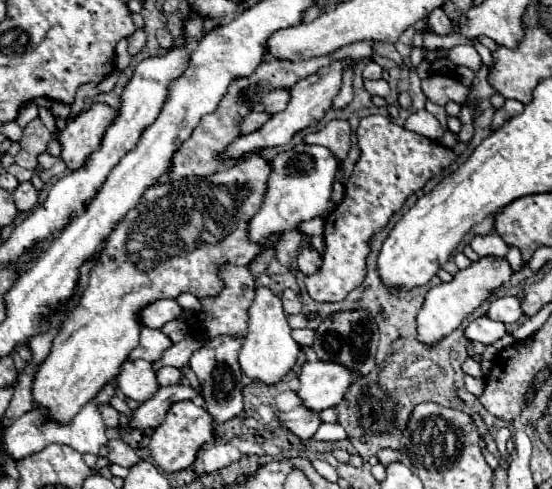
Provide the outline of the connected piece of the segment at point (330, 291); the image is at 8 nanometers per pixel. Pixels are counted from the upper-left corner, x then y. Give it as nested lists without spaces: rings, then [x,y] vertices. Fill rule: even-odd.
[[[365,116],[357,128],[357,140],[361,148],[361,158],[355,164],[355,170],[345,186],[345,198],[343,202],[325,218],[325,254],[319,270],[311,276],[305,278],[307,292],[313,300],[317,302],[341,302],[351,290],[355,290],[367,274],[367,254],[371,252],[371,238],[375,232],[381,232],[391,216],[403,208],[405,200],[421,190],[435,174],[441,174],[447,166],[451,166],[457,156],[441,146],[439,142],[433,142],[421,134],[409,132],[401,126],[397,126],[391,118],[387,116]]]

